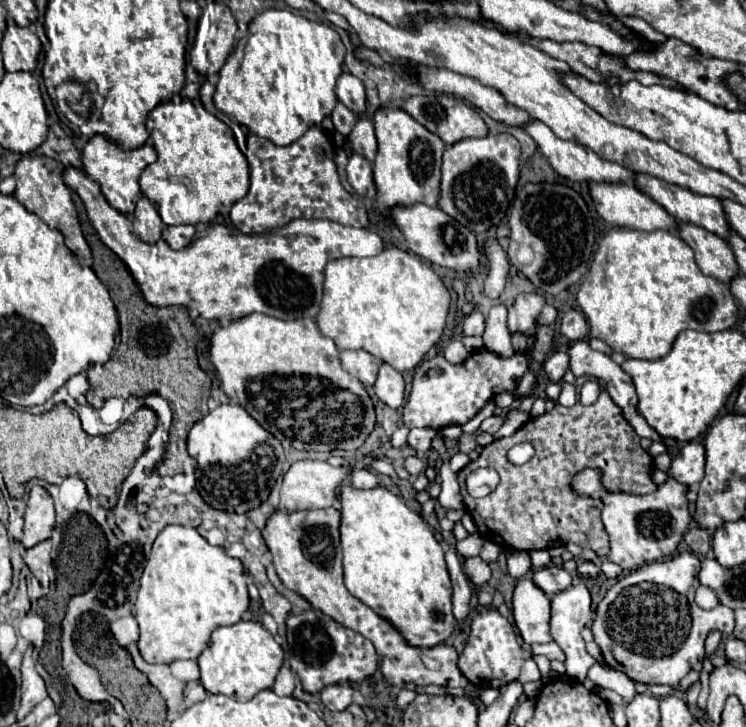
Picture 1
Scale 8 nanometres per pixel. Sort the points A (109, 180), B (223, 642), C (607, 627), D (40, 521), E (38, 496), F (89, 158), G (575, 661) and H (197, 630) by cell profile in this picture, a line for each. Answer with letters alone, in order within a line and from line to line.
A F
B
C
D E
G
H

